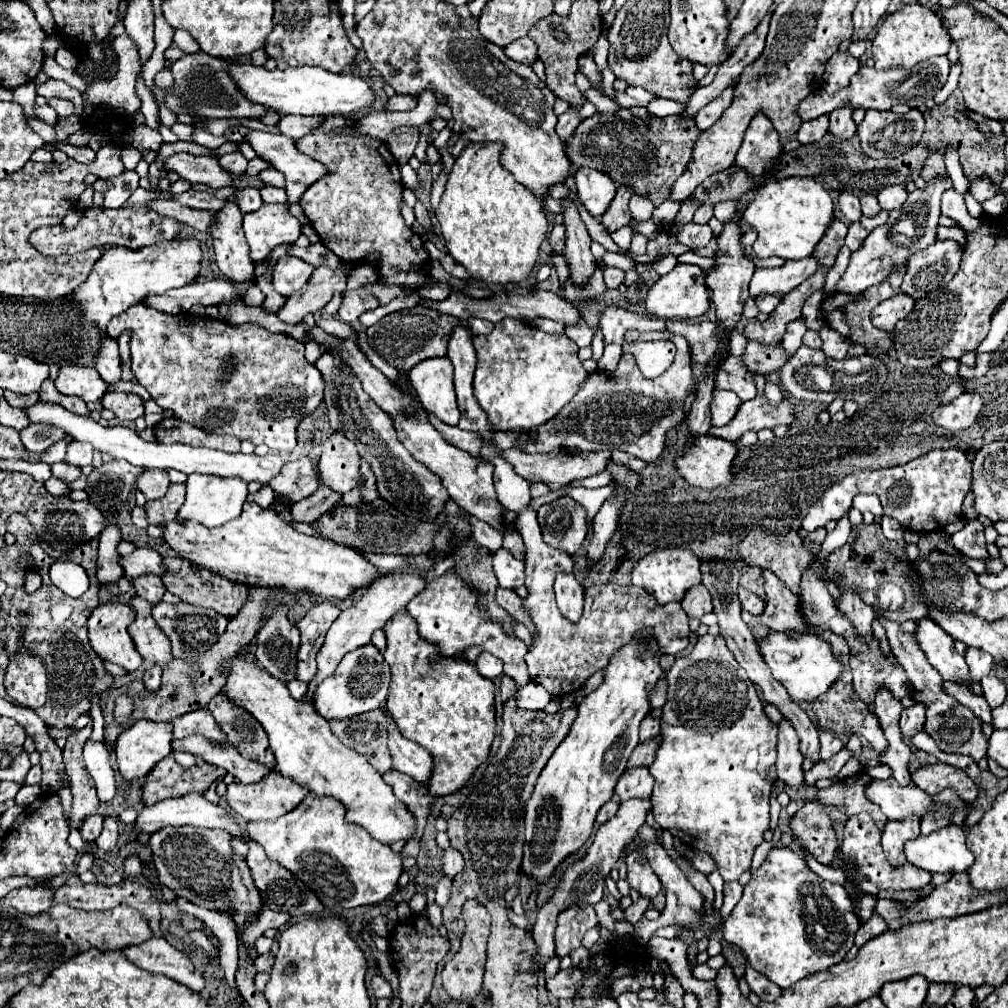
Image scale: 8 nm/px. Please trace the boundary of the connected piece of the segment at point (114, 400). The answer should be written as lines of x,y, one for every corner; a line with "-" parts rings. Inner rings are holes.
107,391
101,399
103,409
111,409
117,419
121,421
131,421
143,415
143,399
133,393
117,393
117,391

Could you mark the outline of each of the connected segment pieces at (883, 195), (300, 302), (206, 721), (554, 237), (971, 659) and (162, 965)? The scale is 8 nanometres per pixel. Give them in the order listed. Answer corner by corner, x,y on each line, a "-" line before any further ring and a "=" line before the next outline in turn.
889,185
889,187
883,187
883,189
879,191
877,199
879,199
881,209
891,211
891,209
903,207
907,195
909,195
909,191
907,191
905,185
=
319,267
311,275
309,283
301,287
301,291
293,293
285,305
277,311
279,319
285,323
301,323
307,313
319,313
329,303
333,293
345,291
347,287
347,275
343,269
327,269
=
197,709
197,711
185,713
185,715
177,717
177,719
173,719
171,723
173,723
175,739
183,739
187,735
197,735
199,733
205,739
227,745
221,727
217,727
217,721
213,719
213,715
209,715
207,709
=
561,223
553,225
553,229
549,233
549,245
551,245
553,253
563,253
563,247
565,247
565,227
=
969,647
967,649
967,655
965,655
965,661
969,665
969,675
973,681
981,681
981,677
985,675
991,675
993,671
993,657
991,655
985,655
985,651
981,649
973,649
=
151,937
141,945
131,945
125,951
125,957
137,967
149,973
163,973
177,983
183,983
195,993
201,993
205,987
201,971
195,969
193,961
169,945
163,937

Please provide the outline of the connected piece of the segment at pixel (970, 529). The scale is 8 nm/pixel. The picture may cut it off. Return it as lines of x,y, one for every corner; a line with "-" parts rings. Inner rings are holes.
969,521
961,531
951,535
951,541
957,551
965,557
985,559
987,557
987,541
985,541
985,527
979,521

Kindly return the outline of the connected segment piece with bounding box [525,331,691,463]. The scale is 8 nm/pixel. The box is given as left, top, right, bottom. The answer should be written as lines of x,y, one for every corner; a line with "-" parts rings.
639,333
639,341
651,339
669,339
677,345
677,355
663,375
657,379
645,379
637,369
635,357
625,353
615,371
595,371
581,385
579,393
569,401
555,419
545,423
543,427
533,429
537,435
537,443
529,441
527,453
549,453
561,445
579,447
583,451
627,451
647,463
655,461
665,447
665,433
681,423
683,419
683,399
691,389
691,351
685,337
663,333

